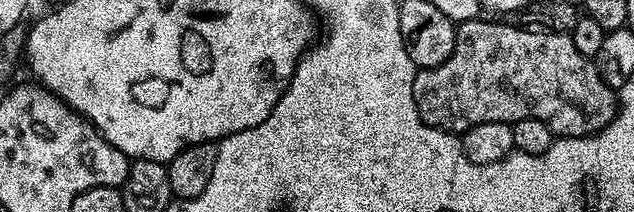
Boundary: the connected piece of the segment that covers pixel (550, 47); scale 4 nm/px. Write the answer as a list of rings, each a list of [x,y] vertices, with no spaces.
[[[498,19],[482,20],[462,21],[457,26],[458,38],[450,58],[440,67],[415,72],[416,107],[429,125],[461,135],[480,123],[540,119],[558,137],[588,137],[612,123],[618,112],[616,90],[600,75],[591,58],[576,51],[569,33],[521,29],[518,25],[501,25]]]

